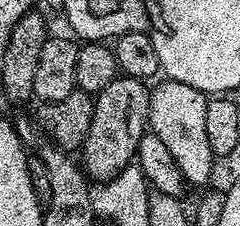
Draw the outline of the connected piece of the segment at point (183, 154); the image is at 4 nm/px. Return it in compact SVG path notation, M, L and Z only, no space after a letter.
M162 80L158 87L150 90L150 120L149 129L160 140L164 140L164 148L172 152L172 160L180 168L183 179L194 186L205 187L210 173L214 170L216 159L208 144L208 115L204 112L207 95L202 94L192 84L180 84Z

